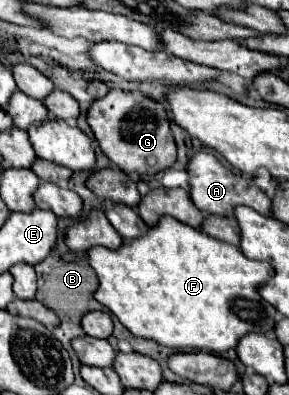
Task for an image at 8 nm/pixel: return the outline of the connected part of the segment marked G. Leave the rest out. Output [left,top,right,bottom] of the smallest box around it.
[87,90,177,174]

